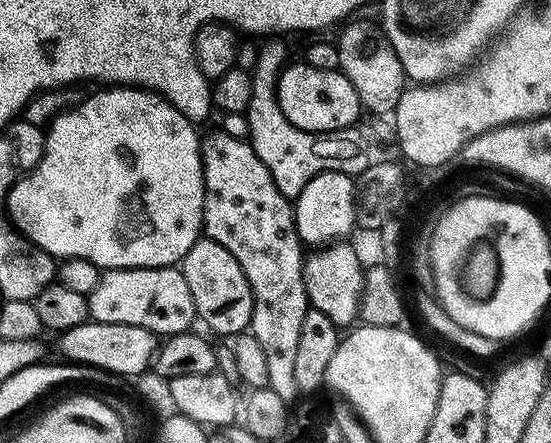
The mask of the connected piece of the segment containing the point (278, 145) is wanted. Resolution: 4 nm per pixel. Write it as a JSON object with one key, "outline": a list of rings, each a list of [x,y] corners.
{"outline":[[[270,40],[262,46],[259,59],[251,73],[252,100],[248,100],[245,116],[250,129],[249,144],[268,172],[276,188],[289,200],[298,197],[298,193],[316,176],[324,172],[340,172],[357,176],[368,168],[372,161],[370,150],[366,147],[366,138],[358,128],[328,130],[321,134],[296,128],[280,112],[278,103],[278,77],[291,61],[290,50],[285,41]]]}

